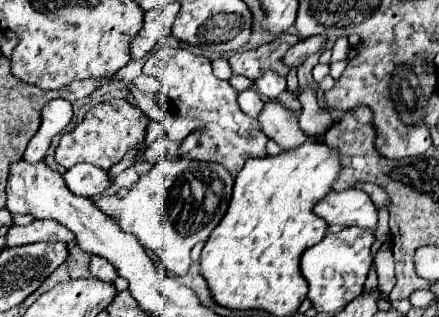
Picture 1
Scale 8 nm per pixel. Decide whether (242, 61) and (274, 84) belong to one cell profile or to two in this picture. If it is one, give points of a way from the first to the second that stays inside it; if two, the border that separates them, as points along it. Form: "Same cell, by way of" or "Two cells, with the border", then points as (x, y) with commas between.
Two cells, with the border (254, 81), (258, 77), (260, 77), (260, 75), (263, 72), (266, 72), (270, 69), (280, 72), (281, 76), (285, 77)

